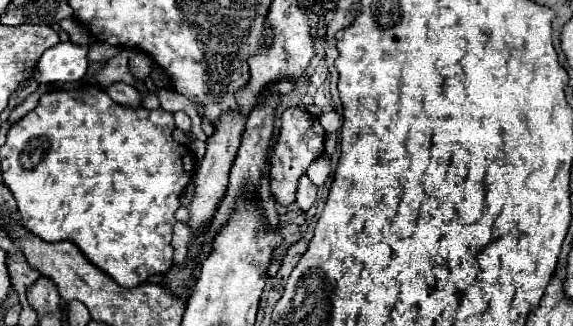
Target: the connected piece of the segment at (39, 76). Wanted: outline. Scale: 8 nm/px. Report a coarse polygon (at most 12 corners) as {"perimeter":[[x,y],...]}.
{"perimeter":[[58,42],[34,68],[40,84],[76,82],[88,70],[88,46]]}

